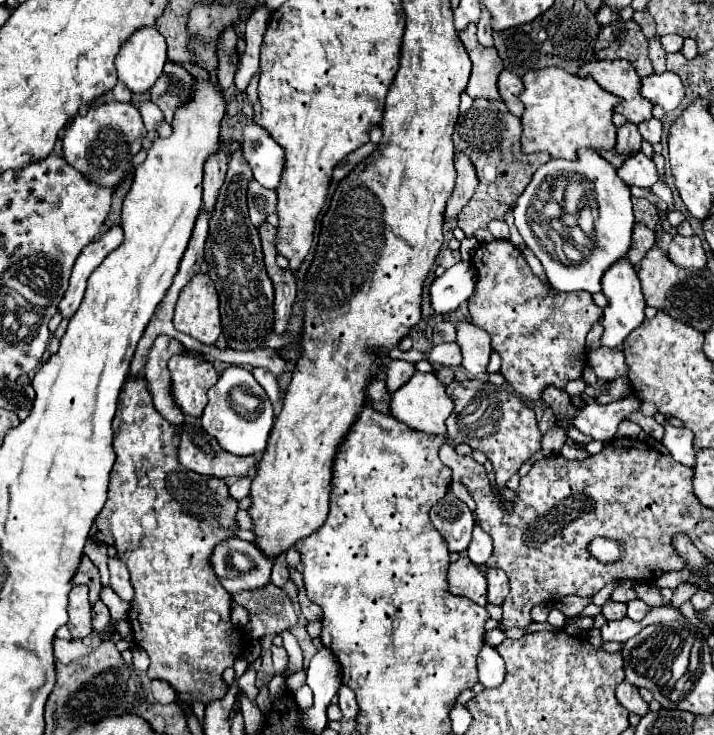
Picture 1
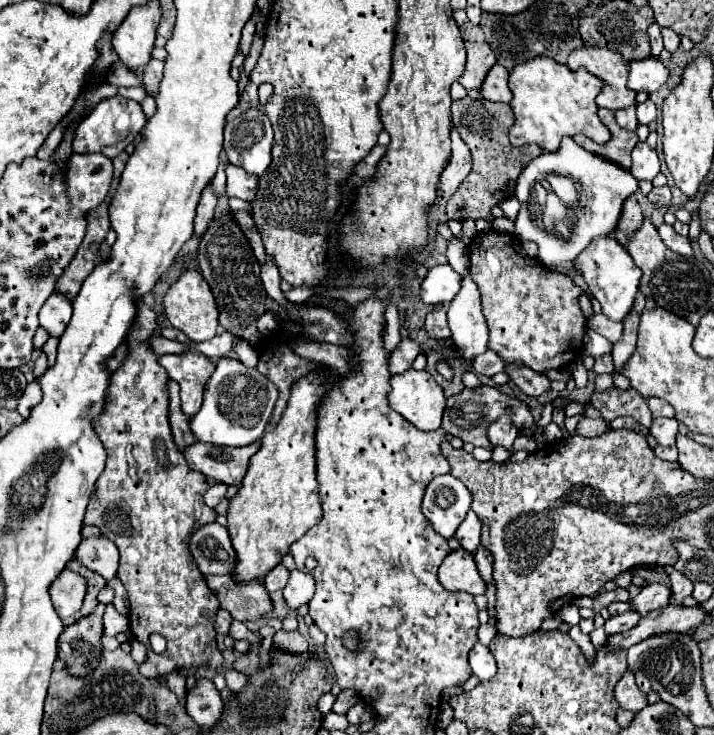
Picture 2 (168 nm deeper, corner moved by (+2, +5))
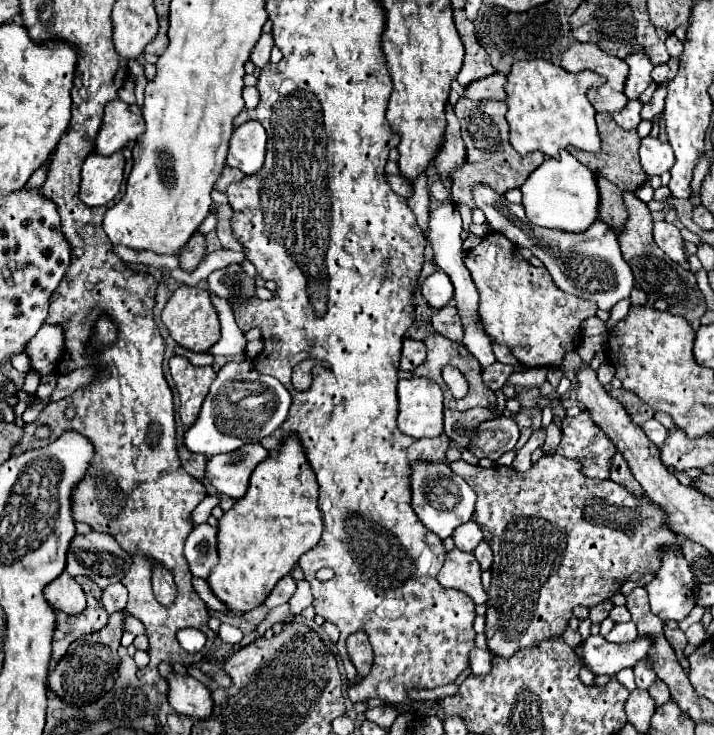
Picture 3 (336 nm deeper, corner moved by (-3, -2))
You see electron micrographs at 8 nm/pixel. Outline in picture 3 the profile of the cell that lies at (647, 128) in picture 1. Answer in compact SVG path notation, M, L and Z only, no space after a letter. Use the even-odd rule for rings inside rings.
M659 87L659 89L653 93L651 101L643 105L643 109L641 109L641 119L647 119L647 121L655 119L655 117L663 111L663 105L665 105L665 87Z

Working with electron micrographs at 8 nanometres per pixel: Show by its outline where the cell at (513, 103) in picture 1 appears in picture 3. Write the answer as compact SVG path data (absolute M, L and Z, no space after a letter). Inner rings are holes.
M495 73L485 79L479 79L477 83L471 83L467 87L467 97L473 101L483 101L483 99L505 101L505 85L507 85L507 77Z

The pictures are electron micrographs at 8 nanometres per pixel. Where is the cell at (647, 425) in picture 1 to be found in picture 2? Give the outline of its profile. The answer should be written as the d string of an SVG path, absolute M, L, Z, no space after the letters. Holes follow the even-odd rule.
M608 388L604 392L598 392L590 400L600 412L606 422L618 418L618 416L632 416L638 420L642 426L652 424L652 414L648 408L648 400L644 400L634 388L622 390L622 388Z

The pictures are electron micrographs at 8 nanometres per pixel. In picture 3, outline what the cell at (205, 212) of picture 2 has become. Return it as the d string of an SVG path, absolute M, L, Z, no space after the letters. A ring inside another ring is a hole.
M193 233L185 251L181 251L179 255L179 265L181 269L185 271L193 271L205 257L205 249L207 249L207 241L205 241L205 235L203 233Z

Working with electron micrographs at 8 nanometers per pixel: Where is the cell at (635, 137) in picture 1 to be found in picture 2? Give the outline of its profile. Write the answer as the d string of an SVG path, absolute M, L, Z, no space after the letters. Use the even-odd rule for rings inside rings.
M634 106L616 110L616 112L614 112L614 118L616 118L616 122L618 122L622 128L628 128L628 130L636 130L636 126L638 126L636 108L634 108Z

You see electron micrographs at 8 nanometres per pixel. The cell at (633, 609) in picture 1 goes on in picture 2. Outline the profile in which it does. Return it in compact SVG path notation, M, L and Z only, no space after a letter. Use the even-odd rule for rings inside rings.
M646 584L632 602L634 610L640 612L640 616L646 616L648 612L668 604L670 604L670 588L664 584Z

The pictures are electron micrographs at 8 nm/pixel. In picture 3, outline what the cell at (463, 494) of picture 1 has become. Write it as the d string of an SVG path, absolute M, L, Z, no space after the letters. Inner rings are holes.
M469 521L469 523L461 525L457 529L457 533L453 533L453 541L455 541L457 549L461 549L465 553L473 553L473 549L483 541L483 533L475 521Z

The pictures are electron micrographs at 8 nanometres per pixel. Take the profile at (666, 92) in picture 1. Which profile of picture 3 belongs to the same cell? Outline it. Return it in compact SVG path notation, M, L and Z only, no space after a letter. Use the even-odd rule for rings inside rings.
M641 53L629 55L627 65L629 65L629 77L627 77L627 85L625 85L625 95L629 99L637 99L653 83L653 79L651 79L653 65Z

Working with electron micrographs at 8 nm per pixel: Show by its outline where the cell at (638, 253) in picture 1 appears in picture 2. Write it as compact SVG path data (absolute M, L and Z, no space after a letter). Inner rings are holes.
M634 194L628 196L628 200L624 200L624 208L622 208L622 216L620 216L620 224L616 226L616 232L614 232L614 238L626 246L630 236L640 228L644 216L642 216L642 208L640 204L636 202Z

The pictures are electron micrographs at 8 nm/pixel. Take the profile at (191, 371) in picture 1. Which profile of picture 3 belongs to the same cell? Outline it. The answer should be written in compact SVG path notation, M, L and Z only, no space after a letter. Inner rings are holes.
M171 357L169 361L173 383L181 397L179 415L185 427L191 427L201 411L201 405L215 379L213 367L195 367L187 357Z

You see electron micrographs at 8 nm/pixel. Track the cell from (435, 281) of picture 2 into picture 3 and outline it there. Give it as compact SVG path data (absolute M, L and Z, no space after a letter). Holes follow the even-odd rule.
M441 269L435 271L423 283L423 297L435 309L441 309L441 307L449 305L451 299L453 299L453 283L451 283L451 279Z

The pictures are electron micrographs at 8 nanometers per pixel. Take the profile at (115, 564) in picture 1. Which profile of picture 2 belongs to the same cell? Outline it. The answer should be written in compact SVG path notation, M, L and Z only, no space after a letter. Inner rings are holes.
M92 536L92 538L84 538L80 542L74 558L80 560L80 564L84 564L88 570L100 574L106 580L112 580L116 576L120 556L118 556L118 548L116 548L116 544L112 544L112 540L108 540L104 536L98 536L98 538Z

